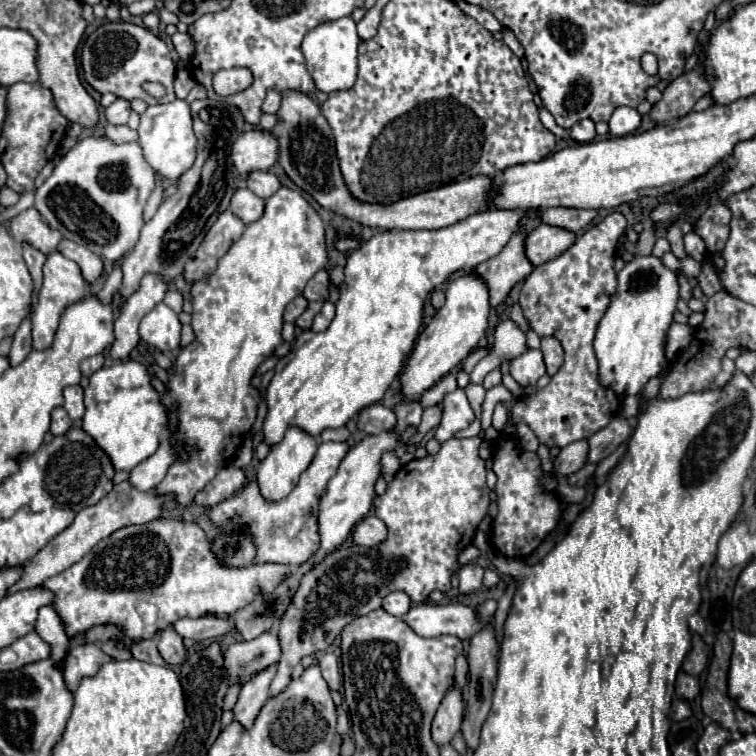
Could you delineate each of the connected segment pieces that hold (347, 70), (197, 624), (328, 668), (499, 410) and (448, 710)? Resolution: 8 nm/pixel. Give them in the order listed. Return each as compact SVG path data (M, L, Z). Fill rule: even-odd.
M351 16L337 18L331 22L323 22L309 30L303 38L303 56L311 78L315 80L317 90L321 92L337 92L349 90L357 80L357 46L359 36L355 30L355 22Z
M179 618L175 624L175 630L183 638L193 638L193 640L207 640L207 638L217 638L225 636L235 630L235 622L231 618Z
M323 654L321 660L319 660L319 666L321 666L321 672L323 672L323 678L327 680L329 688L331 690L340 691L342 689L342 677L340 669L340 660L335 654Z
M499 402L499 404L495 406L495 412L493 412L493 428L501 432L507 424L509 424L509 410L507 410L505 404Z
M451 684L447 694L443 696L443 702L439 704L439 710L433 720L433 742L443 746L449 744L451 738L459 732L461 720L463 720L463 694L457 684Z

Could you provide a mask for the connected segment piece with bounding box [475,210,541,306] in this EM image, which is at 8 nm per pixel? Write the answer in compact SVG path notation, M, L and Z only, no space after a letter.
M523 210L523 222L519 222L519 232L511 236L507 246L493 258L481 262L475 272L485 280L491 294L491 306L499 306L509 290L525 280L533 272L533 264L525 254L527 232L541 224L539 210Z

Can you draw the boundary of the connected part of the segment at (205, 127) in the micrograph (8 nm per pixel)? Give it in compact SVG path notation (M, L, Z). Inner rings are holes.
M195 100L189 104L193 116L193 130L197 138L197 158L195 164L177 180L177 192L161 202L155 216L145 222L141 238L135 248L121 260L123 268L123 286L119 290L121 298L131 296L143 274L157 272L167 282L183 274L187 258L199 248L205 238L205 232L213 226L223 210L229 208L229 200L235 192L233 182L233 162L231 146L239 132L245 128L245 118L237 106L231 106L221 100Z

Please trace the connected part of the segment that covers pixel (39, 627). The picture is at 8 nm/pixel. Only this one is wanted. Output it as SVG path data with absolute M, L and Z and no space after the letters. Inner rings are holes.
M41 606L35 622L37 634L51 644L51 658L65 658L67 650L63 650L63 622L51 606Z

